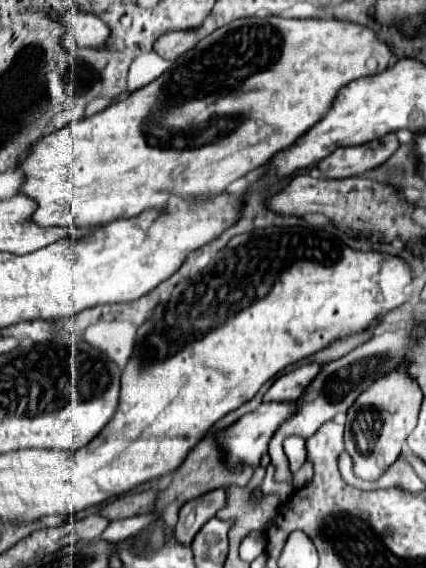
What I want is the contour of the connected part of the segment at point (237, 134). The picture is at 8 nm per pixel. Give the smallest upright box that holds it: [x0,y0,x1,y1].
[23,16,393,228]

